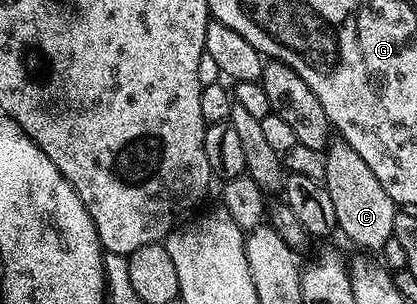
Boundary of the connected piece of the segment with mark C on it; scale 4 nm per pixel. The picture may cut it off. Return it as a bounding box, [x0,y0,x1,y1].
[323,141,395,252]

